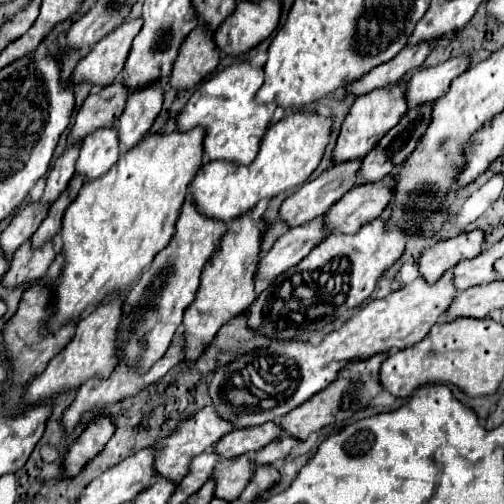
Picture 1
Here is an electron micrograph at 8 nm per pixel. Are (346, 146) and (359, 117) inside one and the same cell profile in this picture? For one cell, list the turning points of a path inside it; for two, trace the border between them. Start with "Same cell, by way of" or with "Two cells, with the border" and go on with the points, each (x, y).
Same cell, by way of (357, 134)

